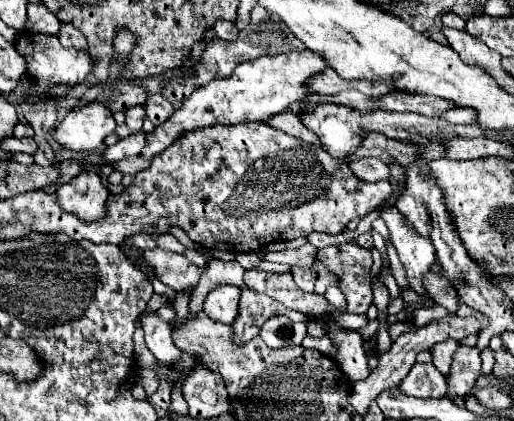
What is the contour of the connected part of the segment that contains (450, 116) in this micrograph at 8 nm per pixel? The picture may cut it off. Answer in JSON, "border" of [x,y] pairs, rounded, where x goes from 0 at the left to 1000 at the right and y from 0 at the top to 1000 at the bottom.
{"border":[[[883,257],[860,271],[860,285],[868,285],[872,295],[922,295],[922,261],[907,261],[907,257]]]}

